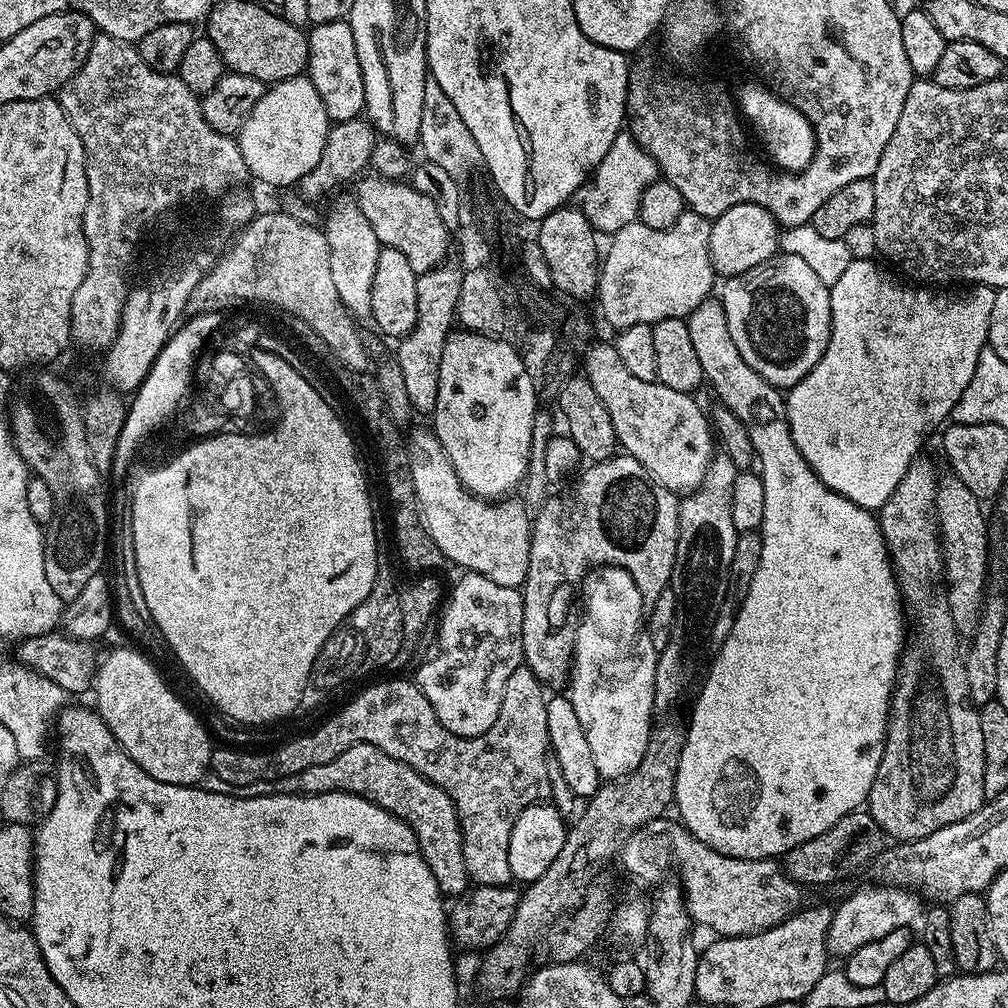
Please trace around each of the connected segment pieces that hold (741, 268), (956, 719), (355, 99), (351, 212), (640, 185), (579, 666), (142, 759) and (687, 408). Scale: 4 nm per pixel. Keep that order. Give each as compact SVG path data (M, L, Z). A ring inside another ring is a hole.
M739 204L730 206L726 214L712 220L710 230L710 262L721 277L741 276L746 270L758 266L777 255L780 246L781 225L762 206Z
M917 458L912 461L910 470L898 482L894 494L878 509L878 519L880 522L880 533L884 536L884 544L890 553L892 570L896 577L896 583L900 586L900 594L905 605L910 606L910 620L916 625L911 625L910 635L907 637L903 652L900 653L900 670L896 677L896 687L892 689L892 702L888 705L888 726L884 734L884 749L882 758L876 761L876 773L874 782L868 786L868 799L866 810L882 826L885 837L896 842L911 842L921 840L934 830L942 830L942 826L950 826L954 822L962 822L970 814L974 814L986 803L984 794L984 747L982 746L982 726L980 725L980 713L968 699L968 683L966 682L966 670L964 669L964 656L962 655L962 637L956 631L954 618L950 614L948 597L946 595L946 581L944 578L944 550L940 546L940 537L934 519L934 476L932 480L932 468L924 461L924 458Z
M347 19L318 24L308 32L306 75L314 82L314 90L322 94L322 106L326 106L329 121L341 124L357 119L364 112L366 86L362 82L362 66L358 66L354 30L350 30Z
M348 198L336 203L327 218L325 215L322 231L330 247L330 270L333 271L333 283L338 296L353 317L369 317L372 312L374 272L382 247L374 228L356 202Z
M622 130L614 138L606 158L588 177L578 193L578 207L600 234L611 234L622 230L622 226L637 223L638 202L642 200L642 190L650 182L661 179L662 173L652 162L652 156L632 137L631 131Z
M611 566L593 567L584 577L582 600L583 596L584 613L581 616L579 613L572 643L570 699L574 714L578 714L582 734L590 746L594 766L598 766L598 774L605 781L615 782L629 776L648 749L648 739L654 727L654 670L658 654L650 643L644 599L628 572Z
M116 648L113 652L103 653L102 659L96 665L96 679L94 693L96 692L95 711L99 712L102 722L114 734L120 743L120 748L150 778L158 778L158 782L171 784L187 784L196 786L203 781L212 762L214 741L208 737L206 729L200 725L200 720L168 689L166 681L160 677L160 672L140 652L132 648Z
M593 343L582 356L582 375L594 386L598 398L602 398L602 406L606 406L606 414L610 414L610 422L614 422L616 443L627 455L636 459L649 474L666 490L677 494L693 492L706 478L706 470L714 455L714 432L710 427L709 417L700 409L695 395L670 390L670 386L662 386L656 380L642 382L642 378L634 378L626 366L622 366L622 358L618 358L615 343Z

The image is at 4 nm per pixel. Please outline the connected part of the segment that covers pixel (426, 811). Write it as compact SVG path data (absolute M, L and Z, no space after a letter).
M351 744L338 754L338 758L318 762L318 766L310 766L298 775L301 793L349 792L393 812L414 830L420 853L430 866L441 893L459 898L468 891L470 881L464 861L464 831L460 829L454 802L441 788L434 786L434 782L422 778L418 770L398 758L390 758L390 754L386 754L386 750L378 750L378 746Z

